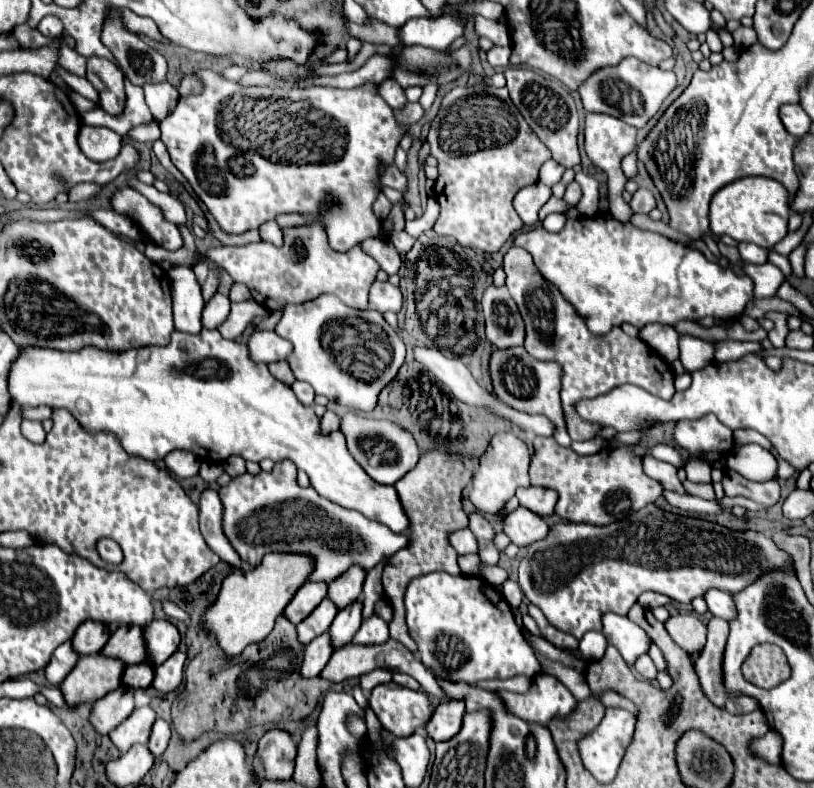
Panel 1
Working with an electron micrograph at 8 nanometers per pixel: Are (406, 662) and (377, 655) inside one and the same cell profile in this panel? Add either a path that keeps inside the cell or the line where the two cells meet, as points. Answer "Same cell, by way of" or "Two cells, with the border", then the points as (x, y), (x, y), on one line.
Same cell, by way of (392, 658)

